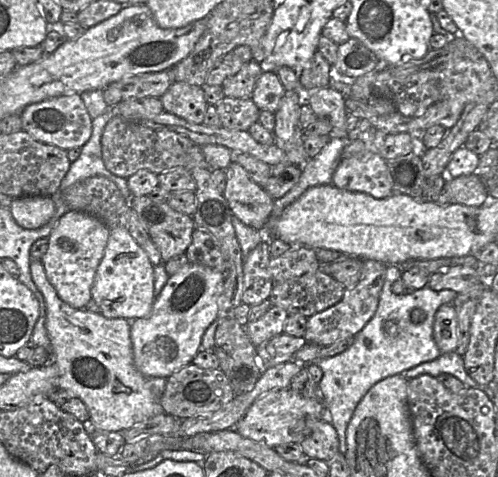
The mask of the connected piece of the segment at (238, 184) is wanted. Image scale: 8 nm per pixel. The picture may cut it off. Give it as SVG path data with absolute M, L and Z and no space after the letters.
M236 162L225 169L225 178L223 196L232 214L243 224L260 230L271 214L273 199Z

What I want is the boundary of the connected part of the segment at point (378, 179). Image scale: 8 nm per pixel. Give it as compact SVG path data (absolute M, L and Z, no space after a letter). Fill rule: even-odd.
M374 152L342 159L332 174L331 183L341 190L364 193L380 200L394 193L387 161Z

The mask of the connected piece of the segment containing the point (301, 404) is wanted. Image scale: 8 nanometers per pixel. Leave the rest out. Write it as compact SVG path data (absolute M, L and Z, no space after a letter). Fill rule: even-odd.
M291 388L271 390L260 395L231 430L270 448L286 443L300 443L310 435L314 424L322 419L324 409L321 402L305 398Z

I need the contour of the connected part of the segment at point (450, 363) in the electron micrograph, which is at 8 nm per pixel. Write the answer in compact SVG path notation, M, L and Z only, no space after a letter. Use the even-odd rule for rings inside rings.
M456 352L442 353L437 359L422 363L404 372L408 380L420 375L430 375L437 378L440 374L451 374L467 387L478 388L479 384L473 380L464 367L463 356Z

